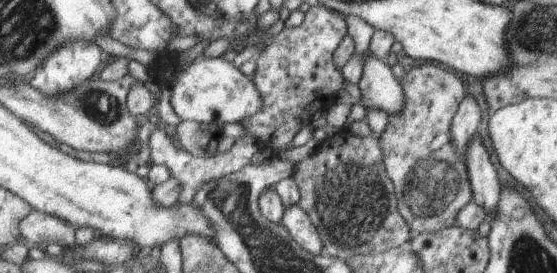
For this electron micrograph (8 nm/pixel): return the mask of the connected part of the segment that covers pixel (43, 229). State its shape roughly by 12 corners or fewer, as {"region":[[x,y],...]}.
{"region":[[33,210],[21,223],[27,246],[63,241],[75,247],[75,227]]}

